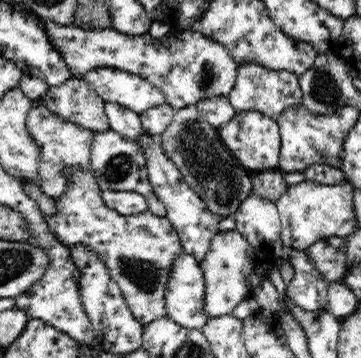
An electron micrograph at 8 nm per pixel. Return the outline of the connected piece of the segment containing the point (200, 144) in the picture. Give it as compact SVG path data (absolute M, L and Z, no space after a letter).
M196 106L176 109L168 128L160 135L164 155L174 162L185 182L216 216L232 216L253 192L249 173L220 140L217 127L206 123Z

